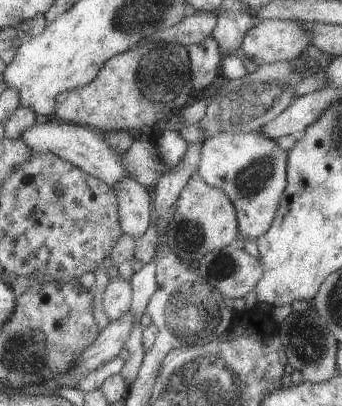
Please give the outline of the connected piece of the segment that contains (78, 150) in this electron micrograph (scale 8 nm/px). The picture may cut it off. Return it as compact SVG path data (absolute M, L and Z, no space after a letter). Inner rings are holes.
M41 119L27 130L24 130L20 136L25 144L35 155L49 152L58 156L60 159L71 163L74 167L80 168L83 172L93 175L102 180L105 184L113 187L117 181L123 177L129 177L130 173L126 171L122 162L122 156L118 155L101 137L100 132L86 128L83 125L76 125L68 122L50 122Z

